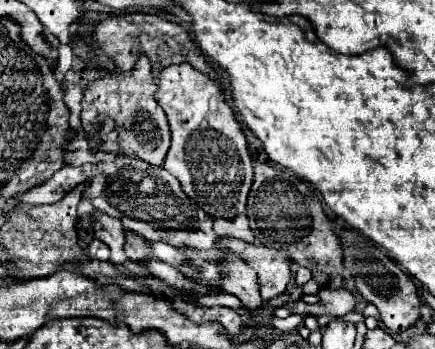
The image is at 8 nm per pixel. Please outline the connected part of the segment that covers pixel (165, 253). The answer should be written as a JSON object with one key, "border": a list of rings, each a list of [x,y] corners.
{"border":[[[150,242],[150,250],[152,250],[152,254],[154,254],[156,258],[164,260],[164,262],[170,264],[170,266],[176,266],[176,264],[182,264],[182,262],[184,262],[182,254],[180,254],[174,246],[168,246],[168,244],[164,244],[164,242]]]}

